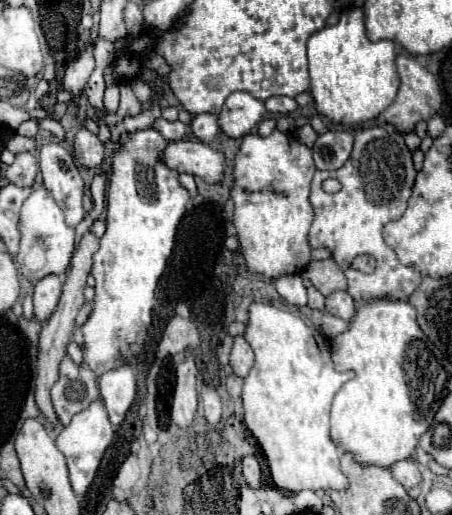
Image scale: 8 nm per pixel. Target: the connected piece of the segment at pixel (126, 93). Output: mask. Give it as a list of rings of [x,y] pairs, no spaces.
[[[121,83],[119,89],[121,89],[121,105],[119,105],[117,113],[115,113],[117,121],[123,121],[129,115],[139,115],[141,113],[141,103],[137,101],[131,85],[129,83]]]

